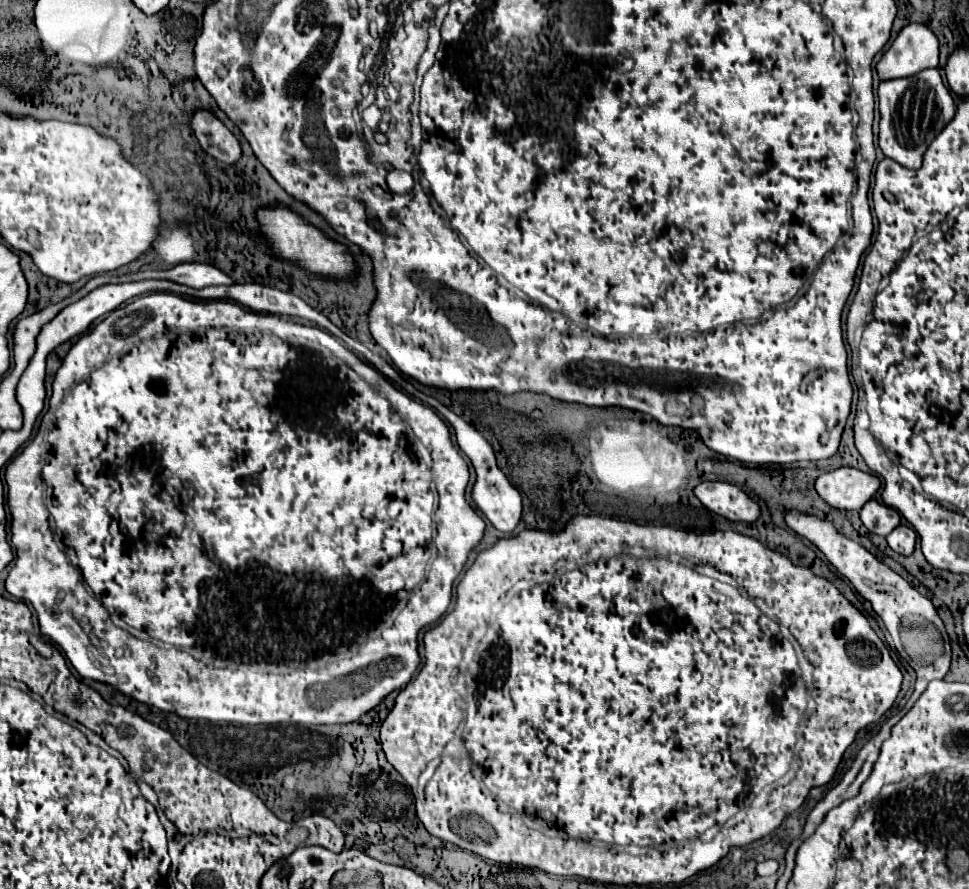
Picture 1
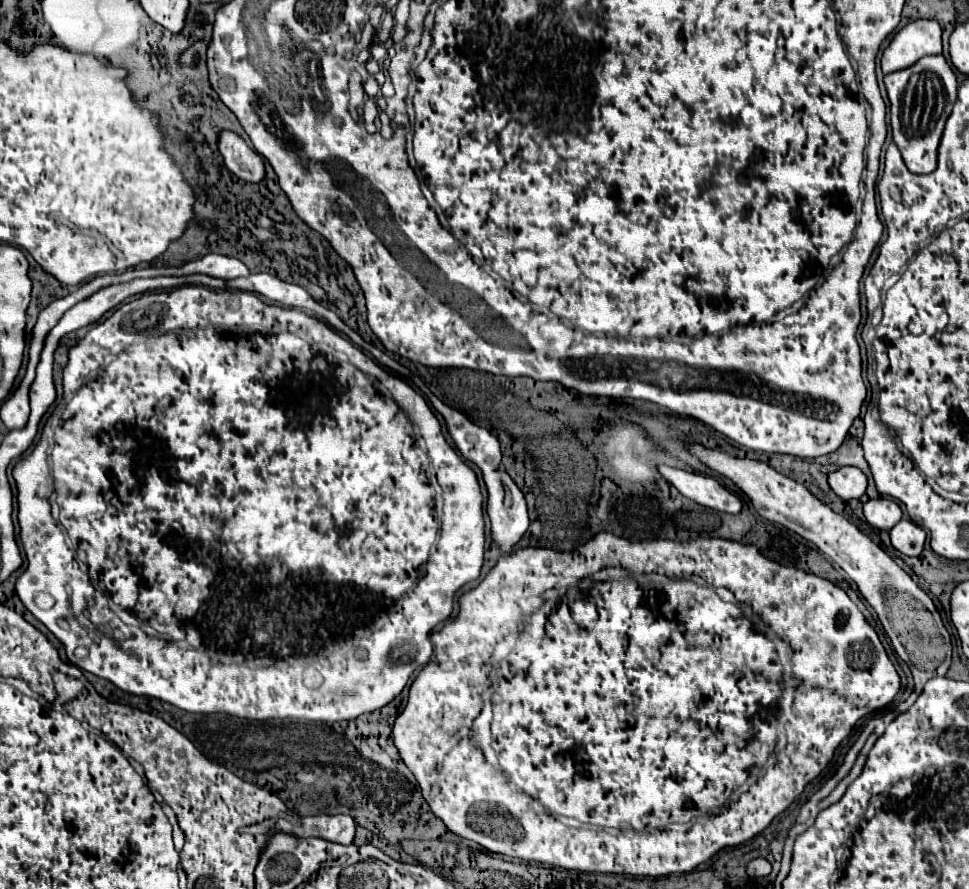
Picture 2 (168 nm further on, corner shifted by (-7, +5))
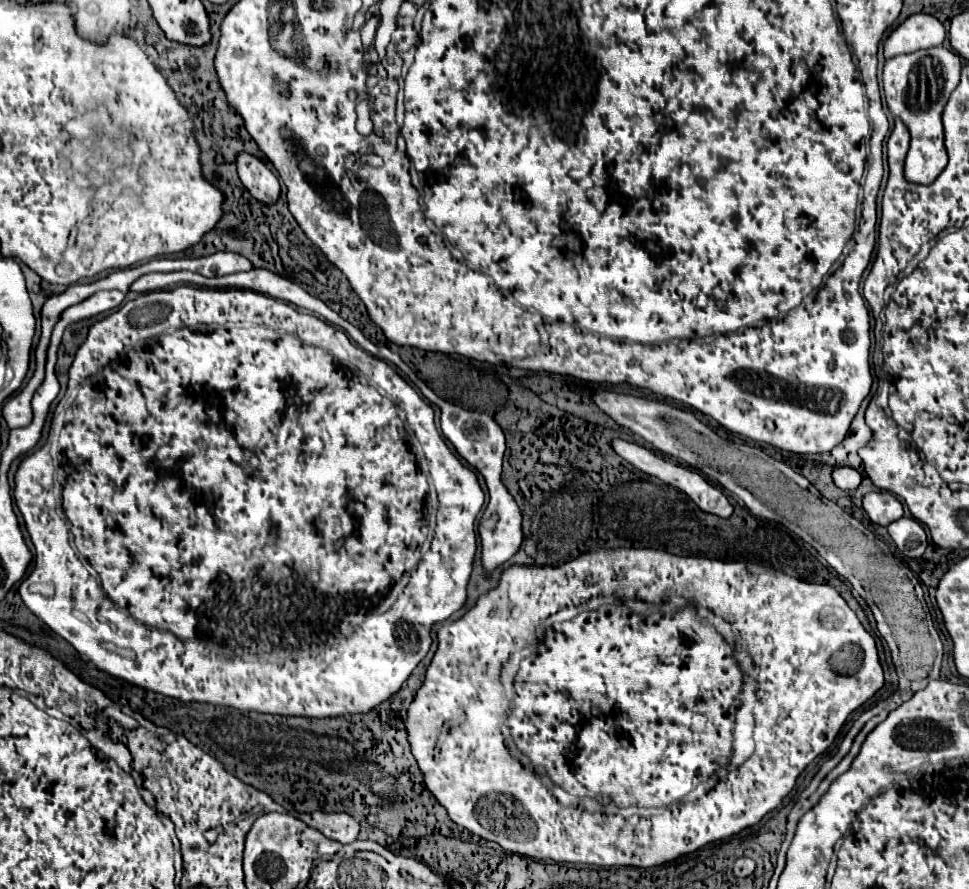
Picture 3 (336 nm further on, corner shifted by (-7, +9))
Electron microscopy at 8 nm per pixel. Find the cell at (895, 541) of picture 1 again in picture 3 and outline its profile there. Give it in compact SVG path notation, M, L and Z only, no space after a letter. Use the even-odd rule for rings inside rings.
M899 518L889 524L889 536L905 558L921 558L927 550L927 534L915 518Z

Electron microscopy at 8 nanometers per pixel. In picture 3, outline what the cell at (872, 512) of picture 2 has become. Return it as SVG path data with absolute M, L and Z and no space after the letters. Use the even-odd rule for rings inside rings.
M869 492L863 496L863 510L871 518L871 522L879 526L889 526L893 520L903 516L901 502L889 492Z

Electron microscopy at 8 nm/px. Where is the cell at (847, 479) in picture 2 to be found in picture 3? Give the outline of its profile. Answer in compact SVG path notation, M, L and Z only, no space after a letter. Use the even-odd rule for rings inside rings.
M849 466L835 468L833 470L833 482L841 490L855 490L861 484L861 474L855 468L849 468Z

